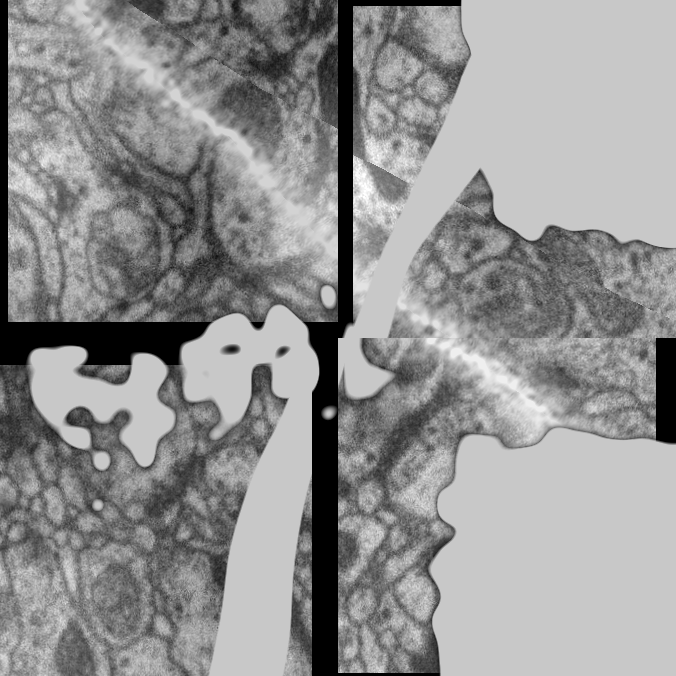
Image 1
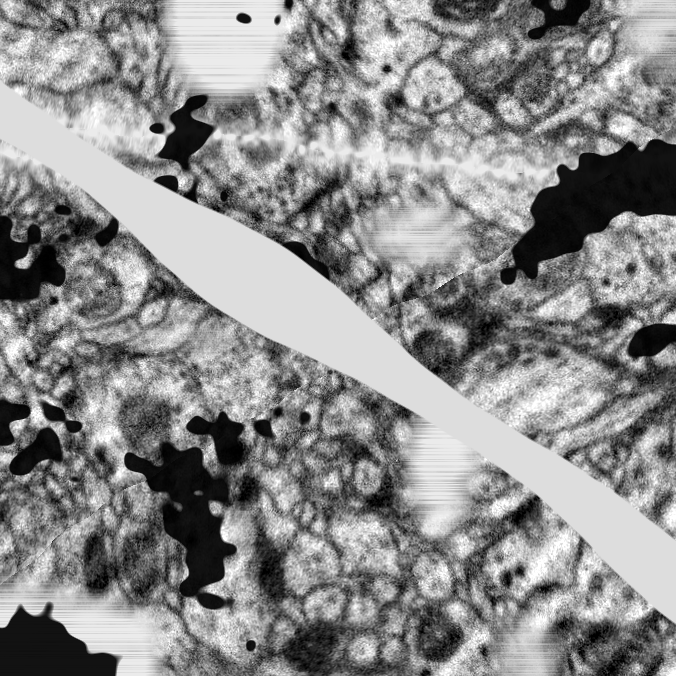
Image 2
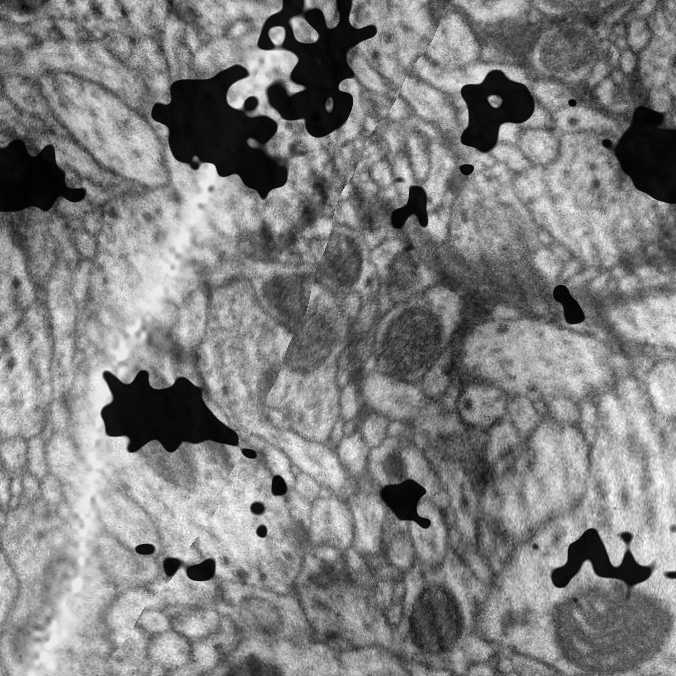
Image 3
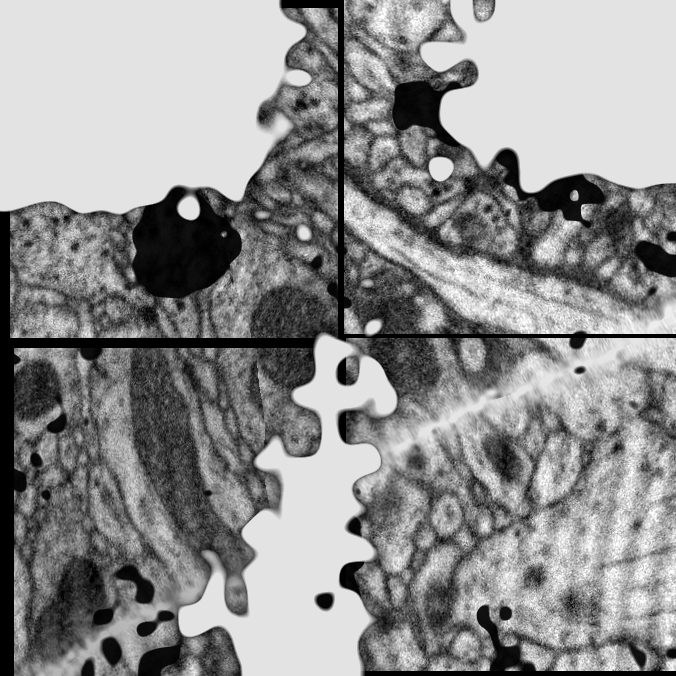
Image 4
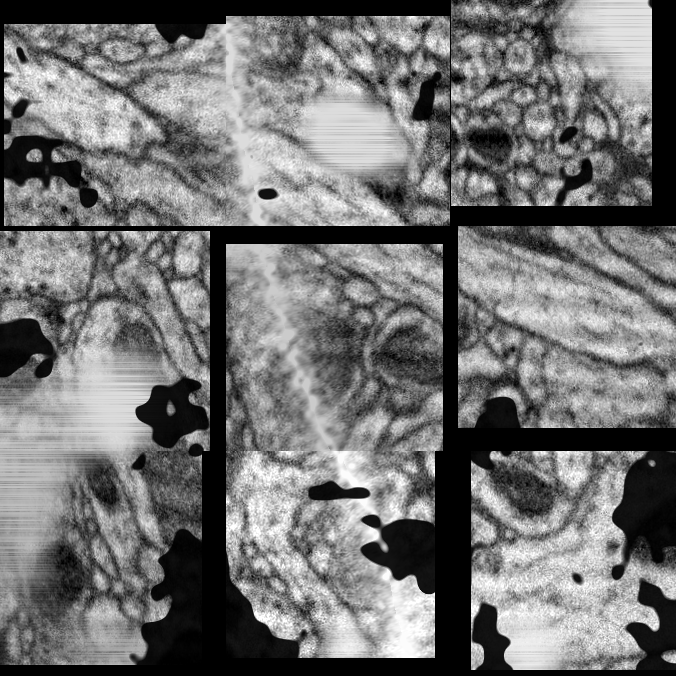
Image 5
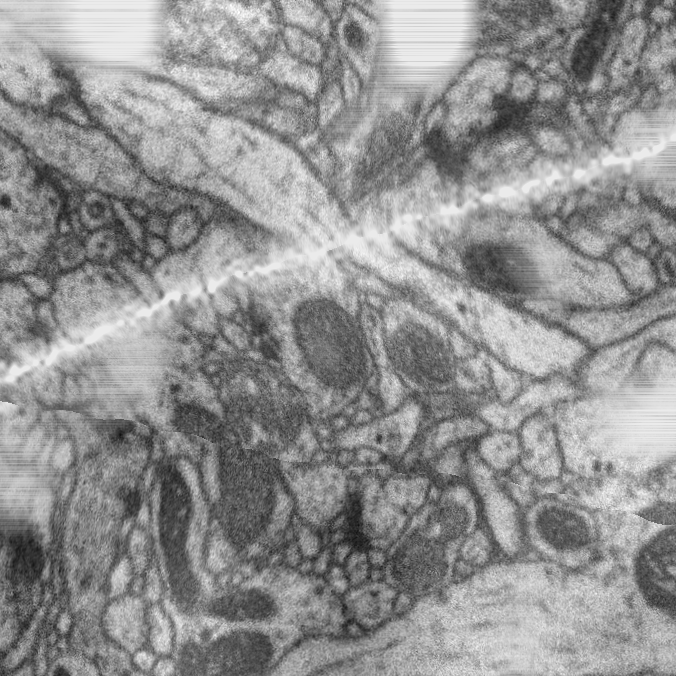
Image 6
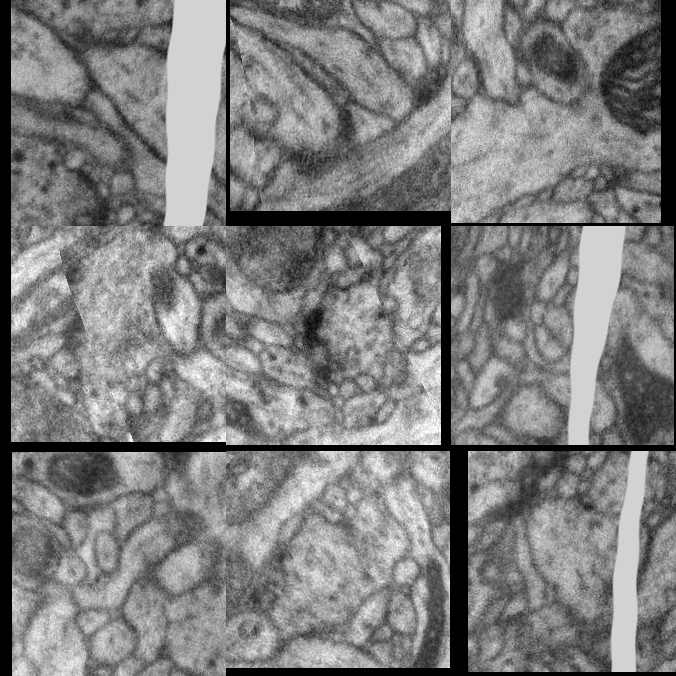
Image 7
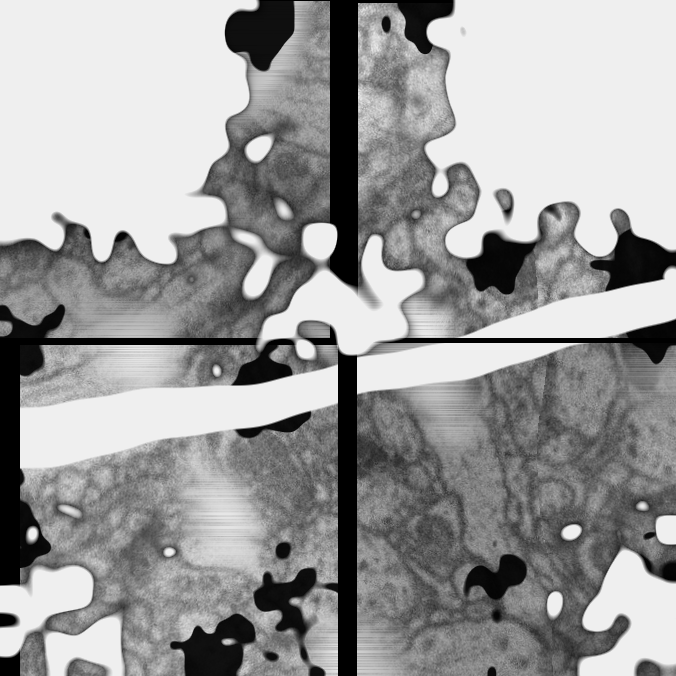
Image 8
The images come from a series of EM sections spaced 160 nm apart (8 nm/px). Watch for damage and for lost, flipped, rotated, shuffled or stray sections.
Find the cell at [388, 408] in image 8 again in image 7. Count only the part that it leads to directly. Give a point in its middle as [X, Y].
[206, 372]

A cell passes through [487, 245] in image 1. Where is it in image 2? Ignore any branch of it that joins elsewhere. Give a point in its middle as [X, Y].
[426, 203]

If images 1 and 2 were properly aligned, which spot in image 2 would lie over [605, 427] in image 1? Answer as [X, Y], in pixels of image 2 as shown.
[655, 381]

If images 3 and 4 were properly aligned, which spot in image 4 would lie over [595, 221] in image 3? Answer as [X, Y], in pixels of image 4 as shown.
[574, 236]

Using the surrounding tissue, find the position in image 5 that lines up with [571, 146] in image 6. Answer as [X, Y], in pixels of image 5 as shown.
[565, 99]

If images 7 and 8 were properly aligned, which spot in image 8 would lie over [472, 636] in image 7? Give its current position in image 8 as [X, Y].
[34, 383]

